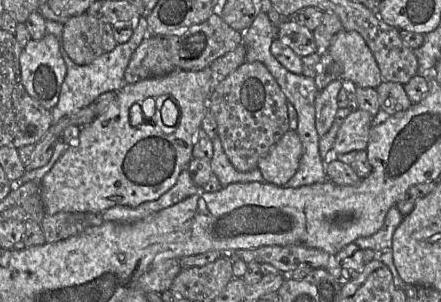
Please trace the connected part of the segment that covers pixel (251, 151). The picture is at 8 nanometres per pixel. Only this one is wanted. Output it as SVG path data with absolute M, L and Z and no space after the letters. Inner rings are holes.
M259 61L245 62L212 91L209 109L217 122L223 149L238 171L256 169L259 160L290 130L287 103L275 78Z

